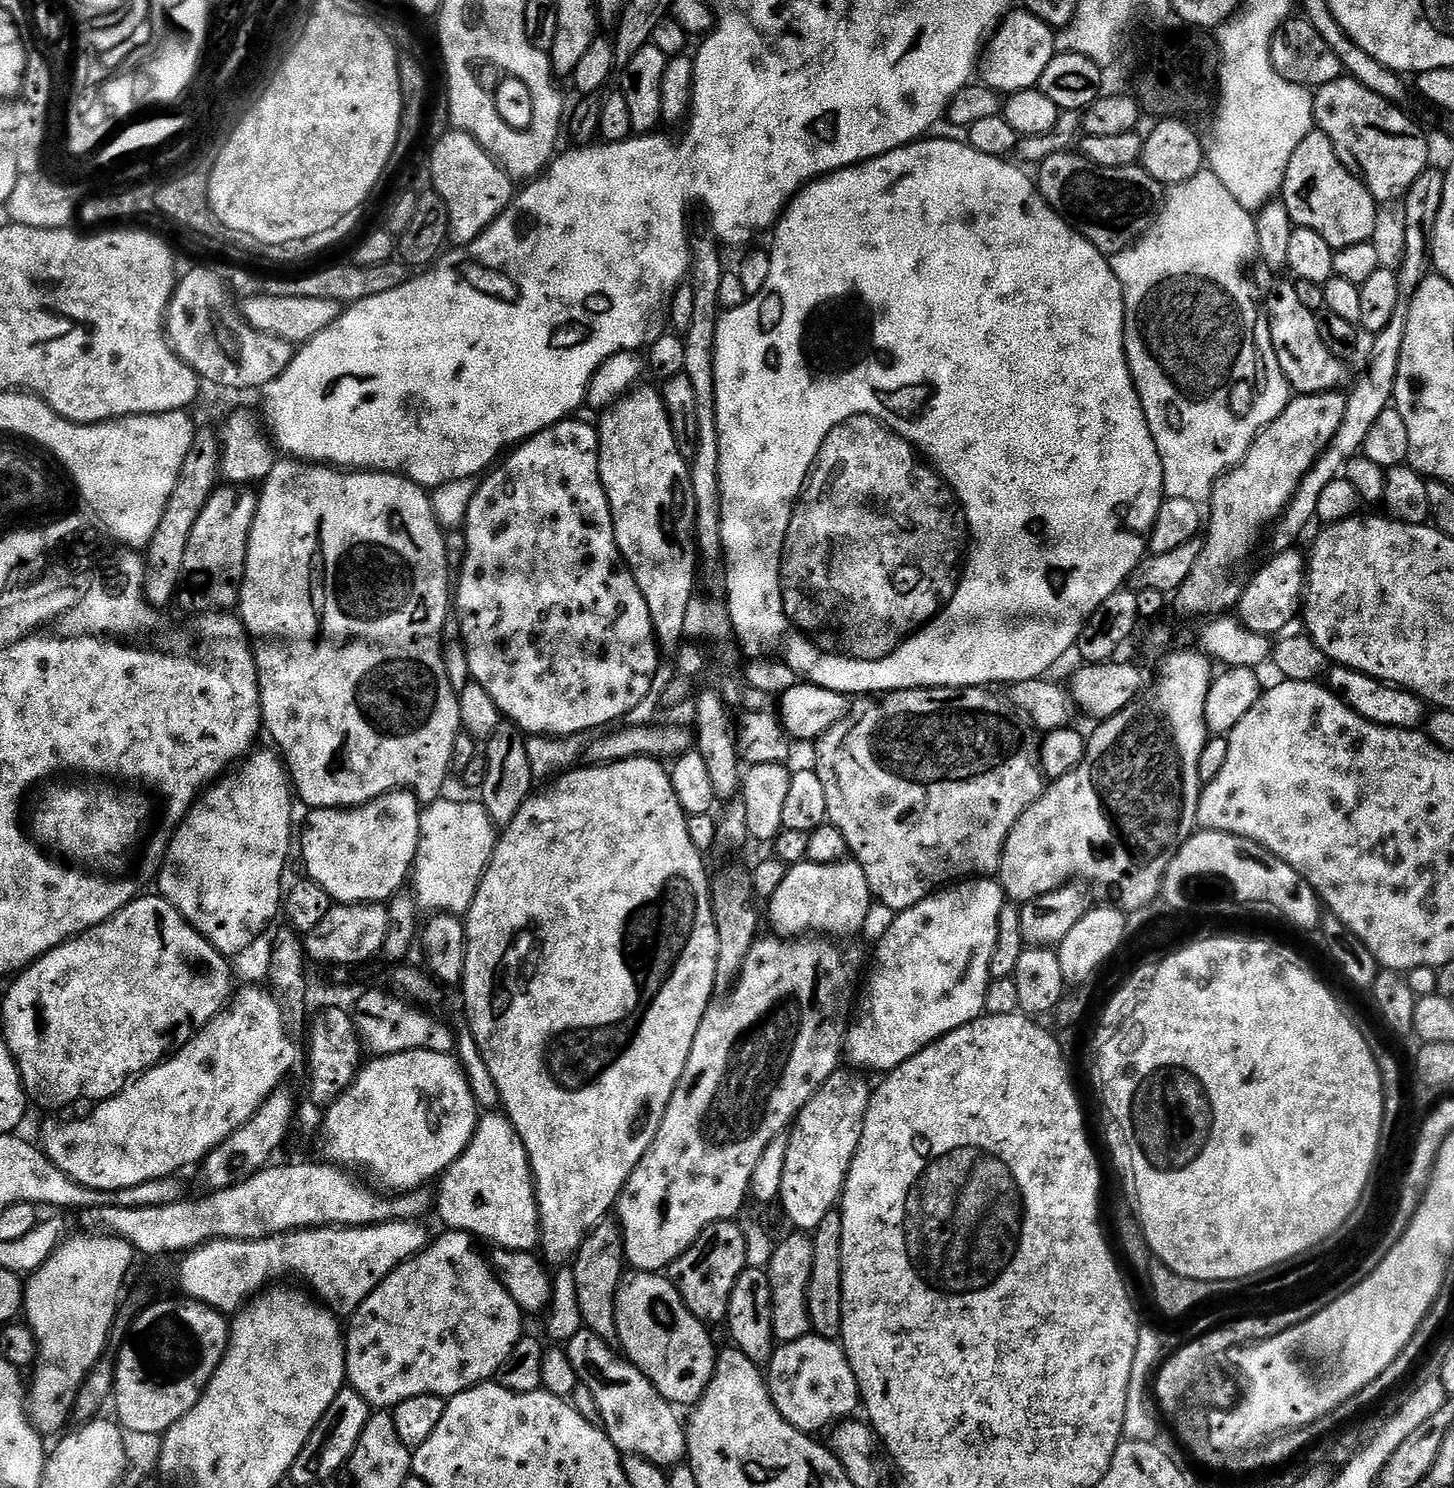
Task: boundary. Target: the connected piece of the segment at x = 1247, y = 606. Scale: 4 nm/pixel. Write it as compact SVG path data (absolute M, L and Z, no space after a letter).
M1280 552L1252 581L1243 585L1240 599L1238 601L1238 619L1244 627L1251 632L1257 632L1263 636L1272 638L1283 633L1284 628L1292 619L1299 617L1302 612L1302 601L1304 599L1304 585L1306 583L1306 556L1300 552Z

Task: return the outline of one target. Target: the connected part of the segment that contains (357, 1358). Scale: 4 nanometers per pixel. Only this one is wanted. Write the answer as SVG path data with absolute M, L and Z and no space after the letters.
M448 1230L431 1241L424 1251L418 1253L417 1256L400 1264L397 1268L385 1278L368 1295L365 1300L360 1303L360 1307L351 1313L350 1320L352 1325L346 1328L346 1380L347 1383L358 1394L362 1394L364 1401L376 1410L391 1410L396 1405L406 1402L406 1398L414 1398L415 1396L442 1396L451 1398L457 1396L460 1392L465 1392L468 1388L475 1388L478 1384L491 1381L495 1377L496 1372L502 1366L502 1362L506 1362L506 1357L510 1354L510 1350L514 1350L514 1346L520 1341L522 1329L520 1329L520 1316L522 1317L522 1309L514 1302L514 1298L510 1298L510 1294L502 1286L502 1282L493 1272L491 1263L476 1249L477 1241L473 1239L467 1232L457 1232Z

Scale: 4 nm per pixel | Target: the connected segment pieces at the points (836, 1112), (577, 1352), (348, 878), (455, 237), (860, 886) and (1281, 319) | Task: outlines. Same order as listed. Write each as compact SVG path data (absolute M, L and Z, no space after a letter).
M838 1070L819 1088L806 1102L806 1106L796 1115L790 1131L787 1133L788 1149L786 1150L786 1170L782 1170L782 1186L780 1187L779 1207L784 1207L788 1220L796 1230L812 1230L828 1215L837 1211L840 1197L844 1194L844 1183L852 1165L854 1154L858 1150L858 1142L862 1138L862 1126L866 1118L868 1104L872 1100L873 1085L863 1080L863 1075L855 1071Z
M581 1330L569 1338L566 1342L566 1351L570 1363L574 1365L574 1374L578 1374L580 1382L594 1393L594 1399L598 1402L598 1410L602 1414L602 1427L610 1438L610 1442L621 1454L646 1458L654 1462L659 1468L671 1470L685 1459L688 1451L688 1437L686 1435L686 1424L677 1409L631 1362L628 1361L615 1347L608 1345L605 1337L589 1330Z
M401 790L387 792L368 804L354 808L313 808L307 814L304 833L298 836L298 852L304 855L307 879L318 882L336 904L374 904L391 901L401 891L404 879L409 879L416 863L416 851L420 845L421 801L411 792Z
M448 130L432 148L431 187L446 202L450 240L456 246L474 243L514 199L512 177L474 137L459 130Z
M845 858L838 861L836 864L809 864L807 862L801 862L791 865L785 871L784 877L782 878L782 886L778 886L778 890L774 890L774 894L767 901L768 904L768 916L766 912L766 920L772 923L771 931L780 938L804 938L809 934L826 934L822 932L829 932L832 936L848 936L851 932L859 933L863 929L864 923L866 922L866 914L872 909L874 903L874 897L870 886L866 882L866 874L862 870L862 866L854 859Z
M1291 279L1288 280L1282 281L1269 294L1268 308L1266 304L1270 338L1274 342L1274 354L1278 354L1278 366L1282 366L1282 374L1287 378L1291 391L1301 396L1343 389L1343 384L1348 380L1349 365L1326 350L1318 334L1316 313L1299 302L1296 285Z

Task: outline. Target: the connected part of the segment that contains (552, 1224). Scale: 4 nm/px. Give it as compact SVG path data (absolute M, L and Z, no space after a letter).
M650 756L630 757L628 760L614 761L602 764L599 767L573 767L565 771L559 778L553 779L545 792L537 791L529 796L522 810L513 818L503 831L499 833L496 841L496 849L492 852L492 857L488 863L488 869L484 871L482 882L478 886L478 894L470 906L464 920L464 933L468 939L468 949L466 950L466 962L464 963L464 1012L468 1015L467 1031L471 1032L476 1039L478 1050L493 1076L497 1089L500 1091L500 1103L512 1125L516 1127L516 1132L522 1138L524 1148L528 1152L528 1161L532 1164L532 1174L536 1185L536 1202L540 1206L540 1244L544 1248L543 1255L549 1261L567 1261L575 1257L583 1240L591 1234L600 1221L605 1219L615 1209L616 1201L620 1198L620 1193L624 1191L626 1182L630 1174L642 1162L642 1158L647 1154L649 1146L654 1142L658 1126L664 1117L666 1106L678 1086L678 1082L684 1073L686 1062L690 1058L690 1050L694 1046L694 1038L698 1034L698 1026L704 1021L704 1016L708 1013L710 1005L713 1003L712 992L717 991L716 971L718 970L718 930L714 922L712 913L712 893L710 891L710 872L704 869L705 857L698 850L694 850L694 842L690 842L690 830L688 829L688 816L682 810L678 802L678 794L674 794L672 777L669 769L659 759Z

